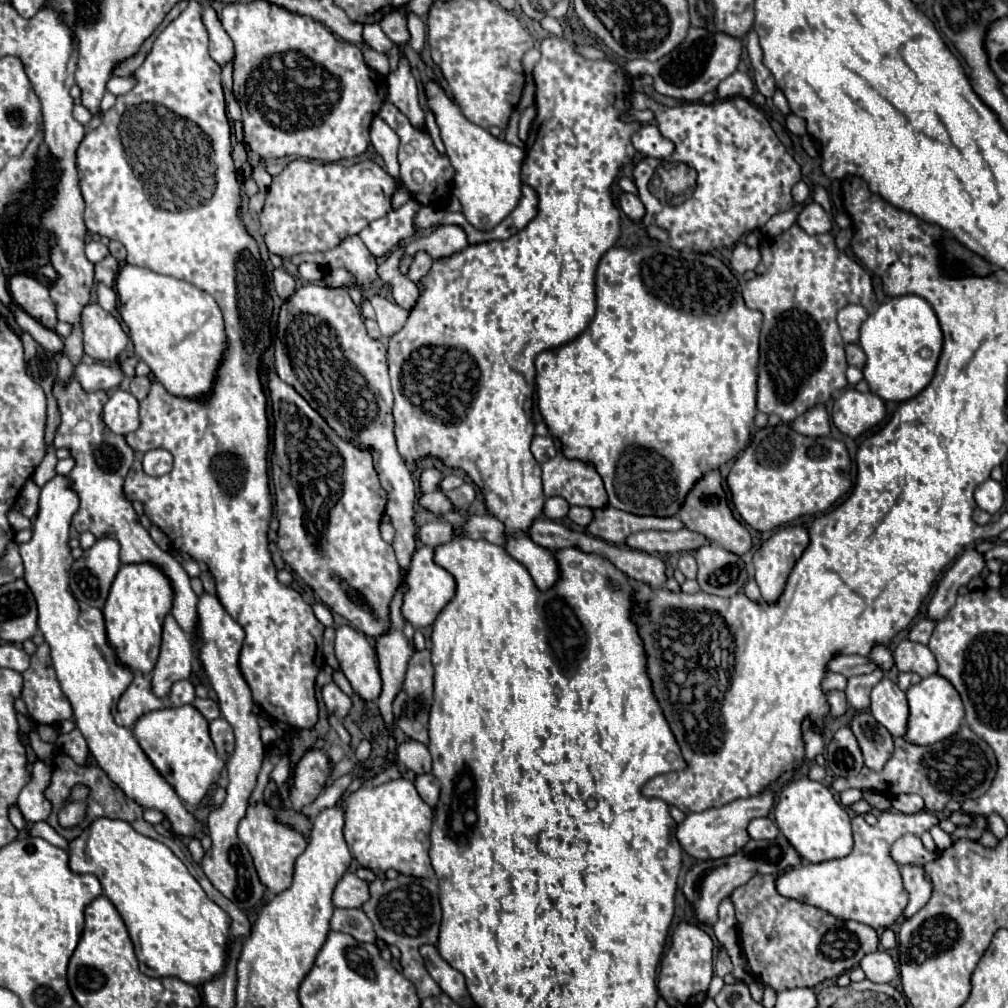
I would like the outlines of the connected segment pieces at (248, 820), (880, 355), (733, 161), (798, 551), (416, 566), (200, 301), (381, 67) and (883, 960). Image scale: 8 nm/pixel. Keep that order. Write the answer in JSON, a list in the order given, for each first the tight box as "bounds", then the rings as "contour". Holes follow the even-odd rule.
[{"bounds":[238,803,306,895],"contour":[[[258,803],[256,807],[248,807],[244,819],[238,825],[238,837],[248,847],[250,855],[254,859],[254,867],[256,867],[258,877],[264,883],[264,887],[274,895],[278,895],[284,889],[288,889],[290,883],[292,883],[294,861],[306,849],[304,835],[296,833],[288,825],[276,823],[272,809],[266,803]]]},{"bounds":[860,295,942,403],"contour":[[[918,295],[894,297],[882,303],[860,327],[860,347],[866,353],[864,379],[874,395],[902,403],[916,397],[932,379],[940,351],[942,331],[930,303]]]},{"bounds":[630,91,800,253],"contour":[[[634,91],[630,97],[632,109],[644,111],[650,109],[656,117],[660,135],[674,143],[674,153],[666,159],[644,157],[636,163],[632,175],[638,189],[638,197],[646,207],[644,219],[638,223],[644,225],[648,235],[654,233],[654,223],[668,231],[668,245],[676,249],[690,247],[696,253],[710,253],[718,247],[734,245],[742,235],[762,227],[768,223],[770,217],[794,207],[794,199],[790,195],[792,187],[800,181],[800,167],[786,151],[786,147],[774,135],[768,119],[744,97],[734,97],[726,101],[714,101],[710,105],[704,103],[686,103],[676,107],[666,107],[656,103],[646,93]],[[658,169],[666,169],[664,179],[656,175]]]},{"bounds":[754,525,810,603],"contour":[[[794,525],[780,529],[776,535],[764,541],[762,547],[754,553],[756,583],[762,591],[764,601],[774,603],[780,597],[794,563],[800,559],[808,543],[810,535],[806,527]],[[780,561],[786,567],[780,567]]]},{"bounds":[402,545,456,627],"contour":[[[422,545],[410,563],[410,571],[406,575],[406,585],[408,593],[404,595],[404,605],[402,605],[402,615],[414,625],[414,627],[428,627],[436,621],[436,615],[450,603],[452,595],[456,593],[456,581],[454,577],[444,569],[434,563],[434,549],[428,545]]]},{"bounds":[116,265,224,399],"contour":[[[124,265],[116,277],[116,293],[120,297],[120,315],[130,329],[130,339],[134,343],[140,359],[150,367],[154,379],[164,385],[170,395],[184,399],[204,399],[216,383],[216,367],[220,367],[220,355],[224,355],[224,319],[214,297],[192,283],[148,271],[144,267]]]},{"bounds":[364,47,388,75],"contour":[[[366,47],[364,49],[364,61],[368,63],[368,67],[378,71],[380,75],[388,75],[388,59],[384,53],[378,53],[378,51]]]},{"bounds":[860,951,898,983],"contour":[[[886,951],[868,953],[860,961],[860,967],[866,973],[866,977],[870,981],[874,981],[874,983],[890,983],[898,975],[896,963],[894,963],[894,959]]]}]

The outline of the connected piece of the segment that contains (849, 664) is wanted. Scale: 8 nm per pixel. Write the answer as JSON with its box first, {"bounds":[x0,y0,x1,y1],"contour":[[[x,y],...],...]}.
{"bounds":[828,655,880,677],"contour":[[[836,655],[830,663],[828,663],[830,671],[842,673],[846,677],[854,677],[854,675],[866,675],[872,673],[876,669],[880,669],[876,663],[872,663],[870,657],[860,657],[860,655]]]}

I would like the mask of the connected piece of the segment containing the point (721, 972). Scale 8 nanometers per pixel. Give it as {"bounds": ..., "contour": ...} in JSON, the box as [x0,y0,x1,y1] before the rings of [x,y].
{"bounds":[716,949,732,977],"contour":[[[720,949],[718,959],[716,959],[716,975],[718,977],[726,977],[728,973],[732,973],[732,961],[730,961],[728,953],[724,949]]]}

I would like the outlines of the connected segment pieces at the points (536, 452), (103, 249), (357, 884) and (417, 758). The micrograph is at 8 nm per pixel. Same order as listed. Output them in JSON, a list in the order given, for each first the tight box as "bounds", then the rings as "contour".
[{"bounds":[530,437,556,463],"contour":[[[534,437],[530,449],[532,449],[532,455],[538,463],[544,463],[556,455],[556,447],[554,447],[552,437]]]},{"bounds":[86,241,110,263],"contour":[[[90,241],[90,243],[86,245],[86,257],[88,257],[92,263],[98,263],[98,261],[102,261],[102,259],[108,257],[108,255],[110,255],[108,247],[102,245],[102,243],[98,243],[98,241]]]},{"bounds":[332,871,370,909],"contour":[[[348,871],[338,881],[334,895],[332,895],[332,903],[334,907],[340,907],[340,909],[356,909],[356,907],[362,907],[368,901],[368,897],[370,897],[368,883]]]},{"bounds":[396,739,432,775],"contour":[[[412,739],[404,741],[396,749],[396,759],[400,765],[406,765],[416,775],[432,771],[432,757],[430,757],[430,751],[424,743],[416,743]]]}]

